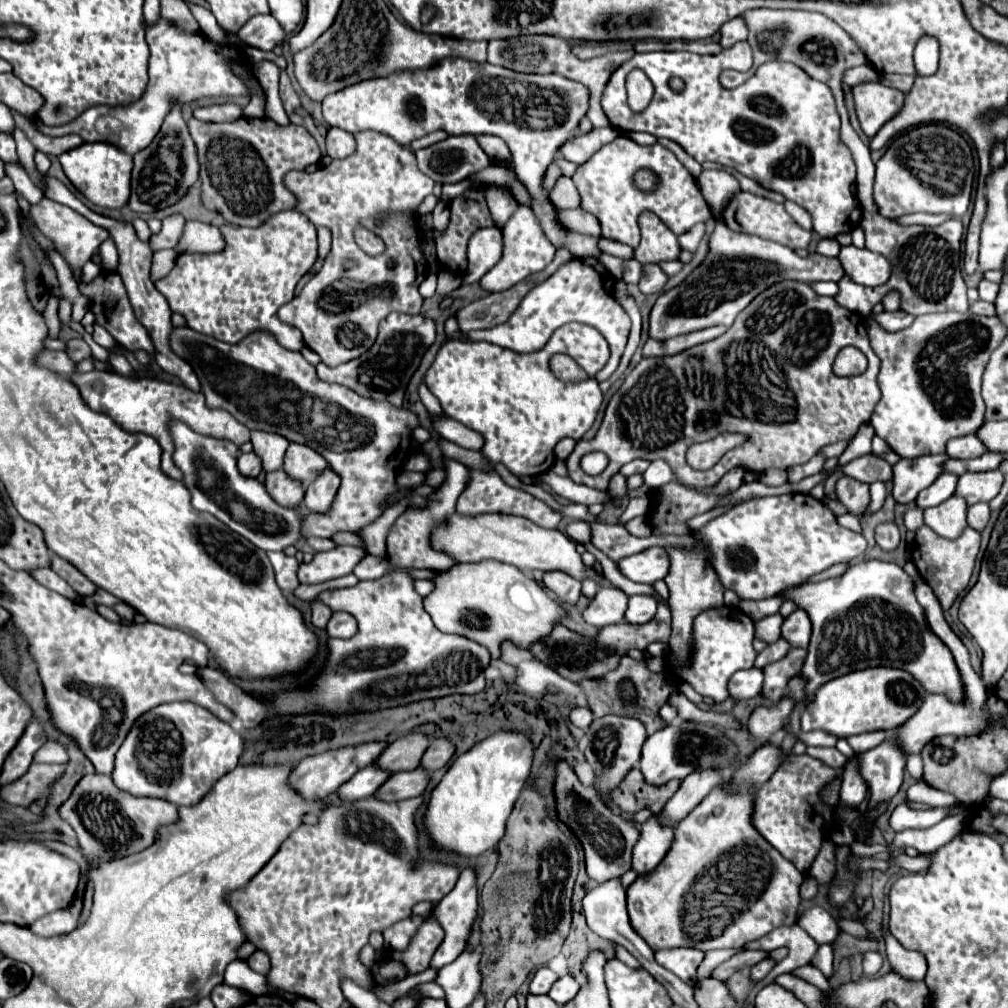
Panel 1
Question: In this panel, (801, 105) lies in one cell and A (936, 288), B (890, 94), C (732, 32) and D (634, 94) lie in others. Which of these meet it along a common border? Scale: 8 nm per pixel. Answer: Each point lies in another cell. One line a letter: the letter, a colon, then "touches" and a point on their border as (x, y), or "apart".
A: touches (860, 217)
B: apart
C: touches (734, 44)
D: touches (626, 93)

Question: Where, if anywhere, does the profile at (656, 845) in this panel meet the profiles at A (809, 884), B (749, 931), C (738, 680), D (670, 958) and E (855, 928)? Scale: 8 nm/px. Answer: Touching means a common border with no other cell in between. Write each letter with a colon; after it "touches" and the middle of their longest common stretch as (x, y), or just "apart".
A: apart
B: touches (664, 855)
C: apart
D: apart
E: apart

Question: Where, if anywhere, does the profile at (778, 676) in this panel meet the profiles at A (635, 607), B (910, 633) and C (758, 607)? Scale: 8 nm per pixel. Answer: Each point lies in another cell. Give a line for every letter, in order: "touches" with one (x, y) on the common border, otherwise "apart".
A: apart
B: touches (804, 660)
C: apart

